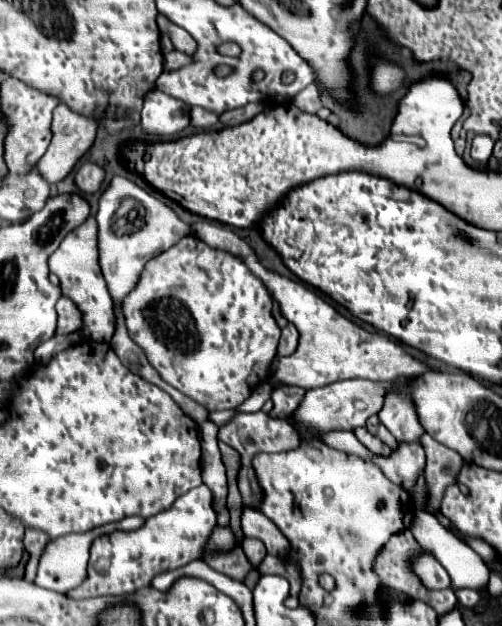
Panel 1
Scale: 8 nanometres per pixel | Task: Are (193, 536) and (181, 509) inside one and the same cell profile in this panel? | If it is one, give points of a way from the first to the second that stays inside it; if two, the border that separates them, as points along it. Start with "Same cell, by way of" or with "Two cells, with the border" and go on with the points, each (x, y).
Same cell, by way of (186, 523)

